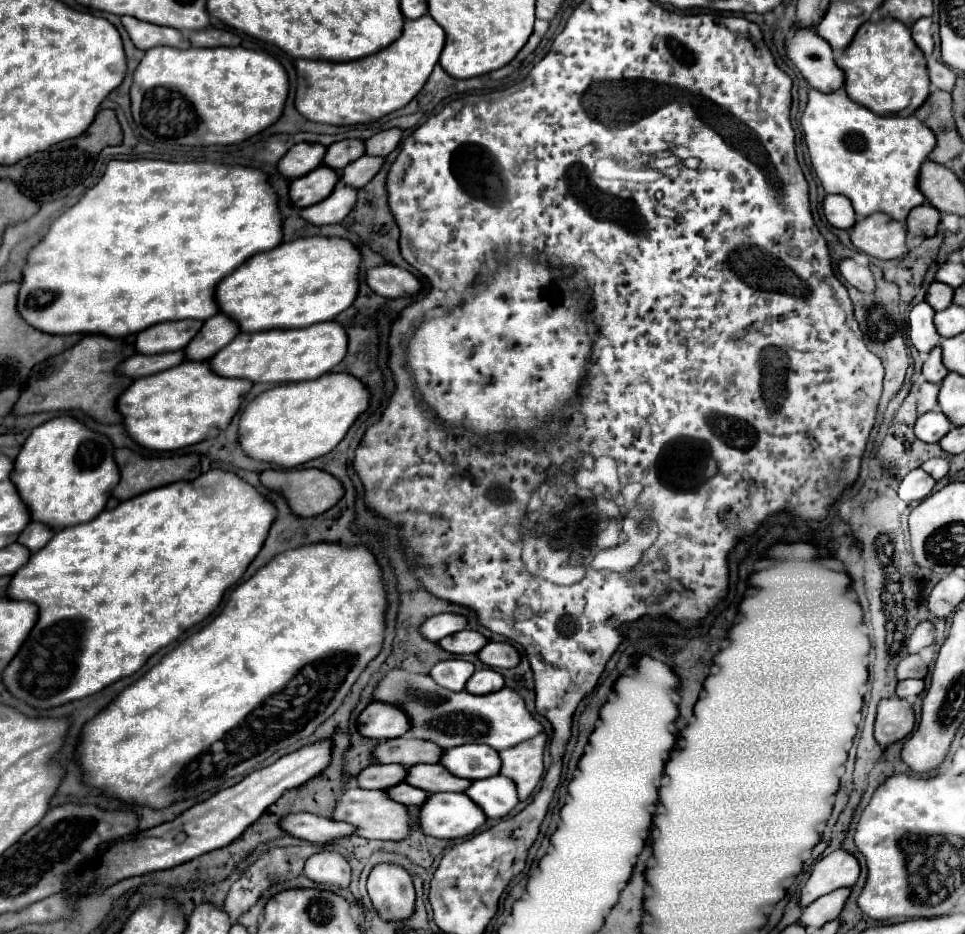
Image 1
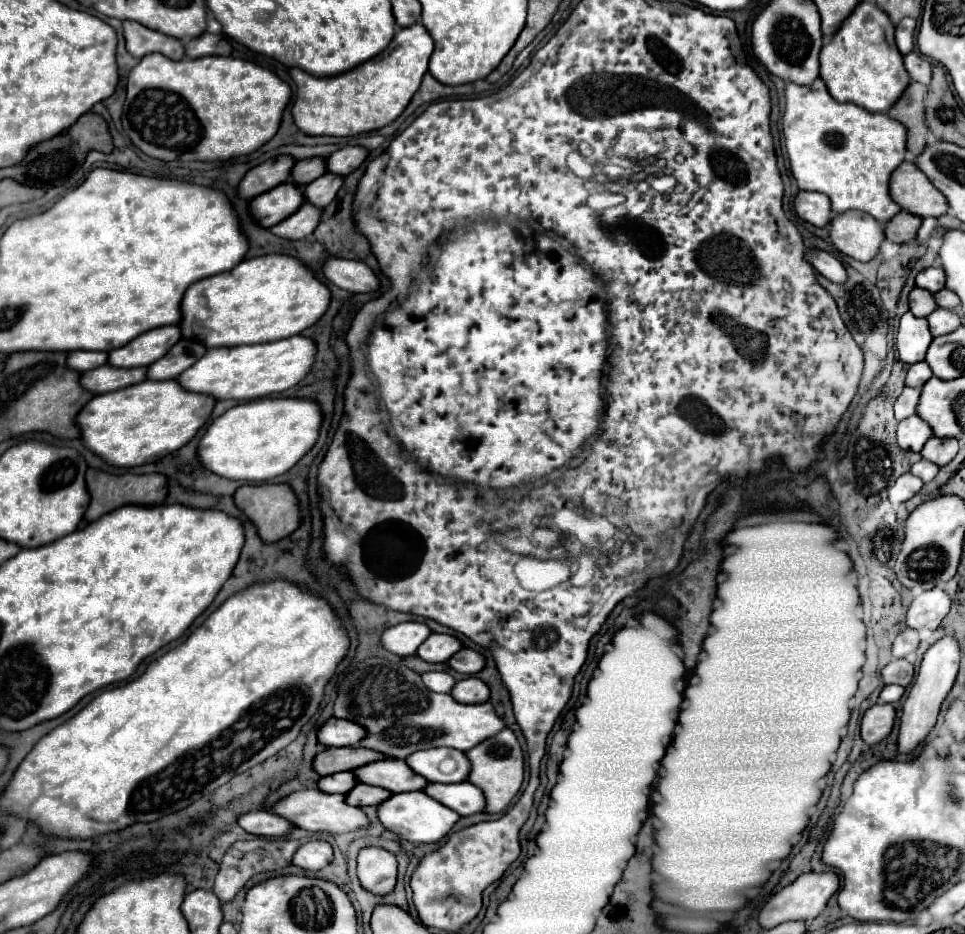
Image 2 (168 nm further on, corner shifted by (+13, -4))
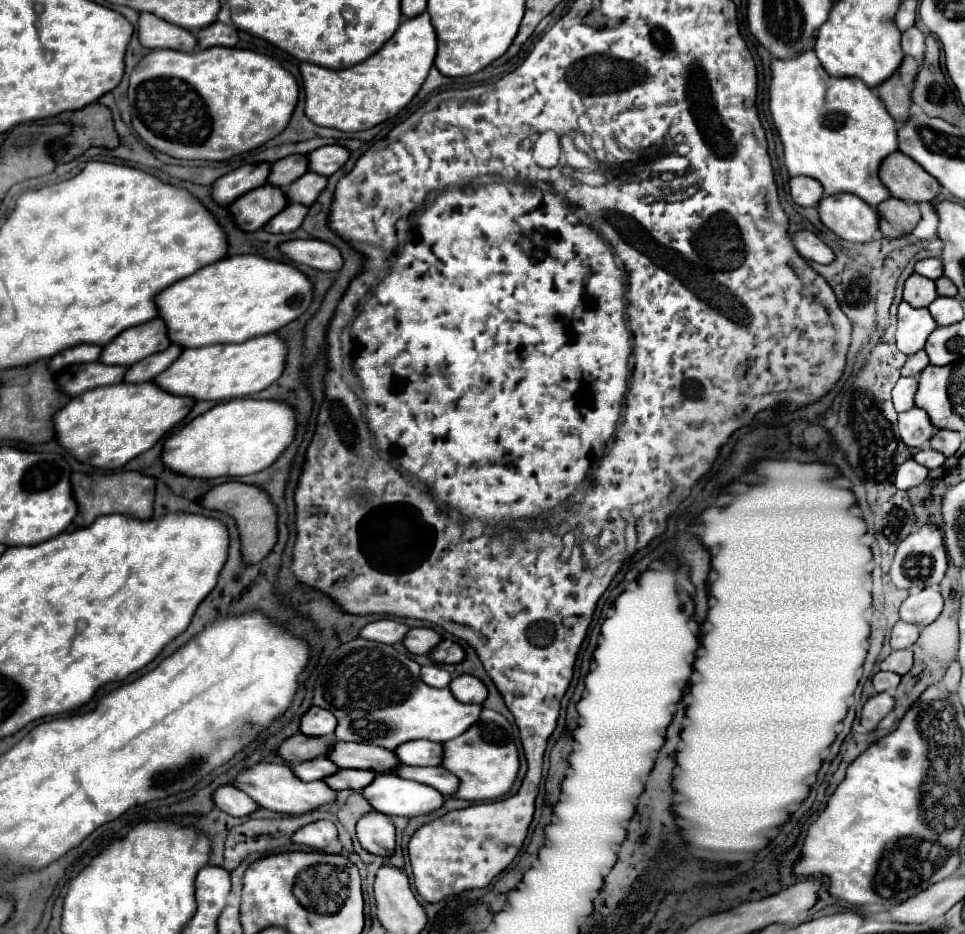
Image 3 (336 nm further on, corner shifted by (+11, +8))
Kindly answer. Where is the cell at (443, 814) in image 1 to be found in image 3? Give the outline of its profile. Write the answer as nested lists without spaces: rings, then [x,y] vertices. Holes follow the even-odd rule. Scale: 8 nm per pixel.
[[[378,774],[372,786],[362,790],[364,798],[382,814],[416,818],[442,808],[444,796],[426,784],[404,780],[396,774]]]

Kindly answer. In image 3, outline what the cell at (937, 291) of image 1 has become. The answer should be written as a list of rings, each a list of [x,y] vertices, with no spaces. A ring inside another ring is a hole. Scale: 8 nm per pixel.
[[[912,274],[906,284],[904,284],[904,302],[912,304],[914,308],[924,308],[930,306],[934,300],[938,298],[936,286],[932,280],[920,276],[920,274]]]

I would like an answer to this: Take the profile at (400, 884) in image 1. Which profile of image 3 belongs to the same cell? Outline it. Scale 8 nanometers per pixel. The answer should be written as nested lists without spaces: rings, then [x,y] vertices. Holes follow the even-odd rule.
[[[380,812],[364,814],[356,826],[362,848],[374,856],[388,858],[396,850],[396,832],[390,816]]]

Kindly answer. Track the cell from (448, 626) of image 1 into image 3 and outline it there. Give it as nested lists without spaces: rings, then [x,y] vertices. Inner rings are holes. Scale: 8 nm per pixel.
[[[382,618],[382,620],[366,624],[360,630],[360,638],[382,642],[382,644],[398,644],[398,642],[402,642],[406,638],[408,630],[410,630],[410,626],[404,624],[404,622]]]

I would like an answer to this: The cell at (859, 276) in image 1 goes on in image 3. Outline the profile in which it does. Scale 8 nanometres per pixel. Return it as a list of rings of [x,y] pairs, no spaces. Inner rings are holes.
[[[800,230],[792,236],[794,246],[798,250],[798,254],[810,262],[818,262],[818,264],[830,264],[836,256],[832,252],[830,246],[826,246],[814,232],[808,230]]]

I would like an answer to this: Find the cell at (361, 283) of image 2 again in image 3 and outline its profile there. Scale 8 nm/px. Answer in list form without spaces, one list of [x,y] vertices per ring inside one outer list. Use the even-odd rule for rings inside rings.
[[[290,240],[280,244],[280,250],[294,262],[306,264],[310,268],[322,270],[322,272],[338,272],[344,264],[344,258],[340,250],[322,240]]]

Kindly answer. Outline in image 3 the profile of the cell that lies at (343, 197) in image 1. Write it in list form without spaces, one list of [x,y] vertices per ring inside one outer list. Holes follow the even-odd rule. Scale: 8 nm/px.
[[[290,202],[280,214],[276,214],[266,226],[264,230],[268,232],[282,232],[282,234],[288,234],[288,232],[294,232],[302,226],[304,218],[308,214],[308,206],[300,206],[296,202]]]

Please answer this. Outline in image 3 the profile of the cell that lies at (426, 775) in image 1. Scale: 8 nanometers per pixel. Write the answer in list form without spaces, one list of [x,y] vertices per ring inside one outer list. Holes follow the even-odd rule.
[[[334,742],[328,758],[340,768],[352,770],[372,770],[372,772],[392,772],[402,762],[396,758],[394,750],[380,750],[380,746],[368,746],[358,742]]]

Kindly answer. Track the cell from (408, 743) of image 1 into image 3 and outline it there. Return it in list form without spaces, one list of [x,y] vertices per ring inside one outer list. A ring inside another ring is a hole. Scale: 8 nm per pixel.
[[[294,734],[292,738],[288,738],[280,748],[278,754],[286,760],[286,762],[306,762],[312,758],[320,758],[320,756],[328,756],[328,750],[332,750],[332,742],[330,738],[314,738],[314,736],[304,736],[304,734]]]

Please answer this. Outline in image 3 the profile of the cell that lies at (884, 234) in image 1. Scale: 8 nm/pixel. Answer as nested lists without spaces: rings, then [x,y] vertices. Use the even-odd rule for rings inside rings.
[[[854,194],[824,196],[818,204],[820,220],[842,240],[870,242],[878,230],[878,214]]]

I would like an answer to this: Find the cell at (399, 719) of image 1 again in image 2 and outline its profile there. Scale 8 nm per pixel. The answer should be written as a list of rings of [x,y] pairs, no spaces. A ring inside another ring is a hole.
[[[328,718],[318,728],[318,742],[324,746],[358,746],[358,738],[362,738],[362,728],[354,726],[350,720]]]

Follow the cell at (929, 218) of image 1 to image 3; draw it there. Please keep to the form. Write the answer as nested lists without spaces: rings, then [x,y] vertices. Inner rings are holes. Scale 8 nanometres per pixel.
[[[888,198],[878,206],[880,230],[888,238],[900,238],[914,230],[920,220],[920,208],[914,202]]]

